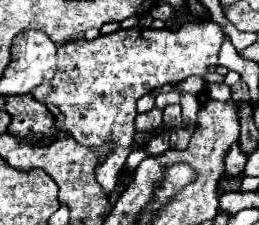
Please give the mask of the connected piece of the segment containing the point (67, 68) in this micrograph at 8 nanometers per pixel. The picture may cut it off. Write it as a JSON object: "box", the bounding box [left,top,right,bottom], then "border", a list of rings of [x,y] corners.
{"box":[31,22,223,194],"border":[[[185,22],[179,30],[135,26],[113,34],[101,34],[95,40],[69,40],[59,46],[59,62],[53,80],[39,84],[31,94],[43,104],[55,104],[65,114],[65,128],[81,146],[99,152],[101,146],[113,144],[113,152],[95,168],[95,180],[111,194],[133,150],[135,102],[163,84],[177,84],[193,74],[205,78],[205,74],[217,66],[221,44],[223,28],[217,22]]]}

